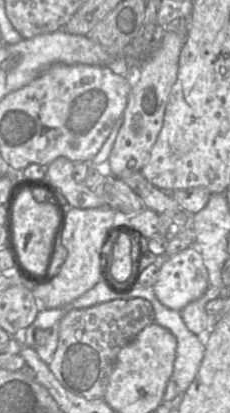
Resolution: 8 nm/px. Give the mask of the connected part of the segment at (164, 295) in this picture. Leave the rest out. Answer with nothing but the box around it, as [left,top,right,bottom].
[153,246,209,311]

